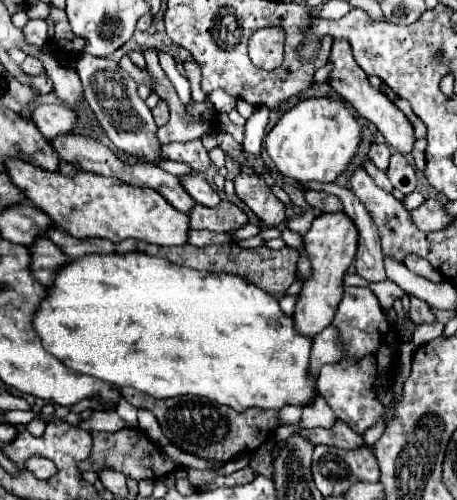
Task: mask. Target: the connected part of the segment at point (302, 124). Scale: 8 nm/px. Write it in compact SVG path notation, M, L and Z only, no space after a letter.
M308 98L290 108L266 134L266 152L276 170L300 184L334 182L350 164L360 144L360 126L340 100Z

